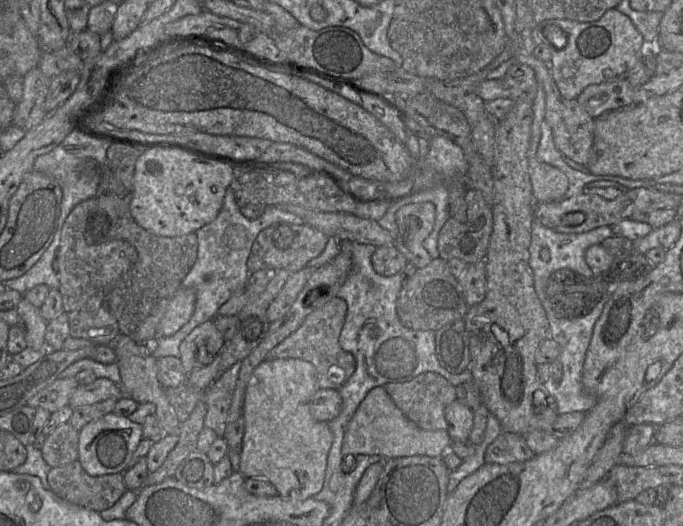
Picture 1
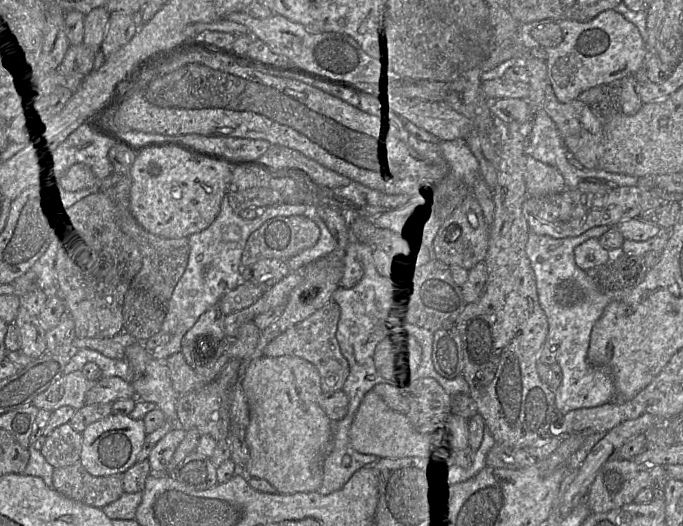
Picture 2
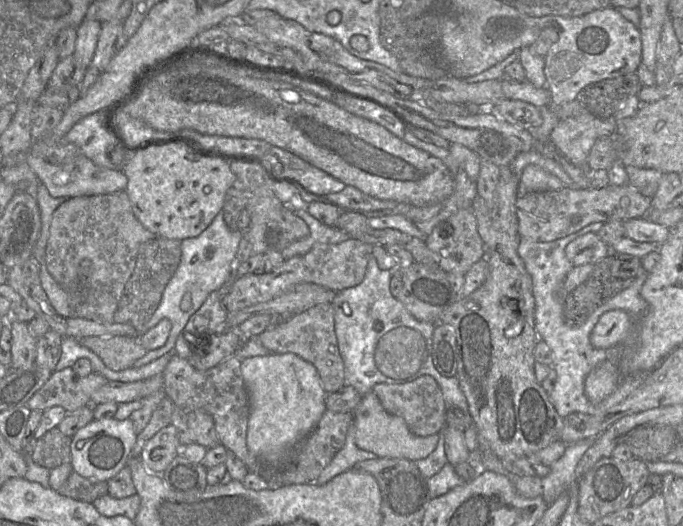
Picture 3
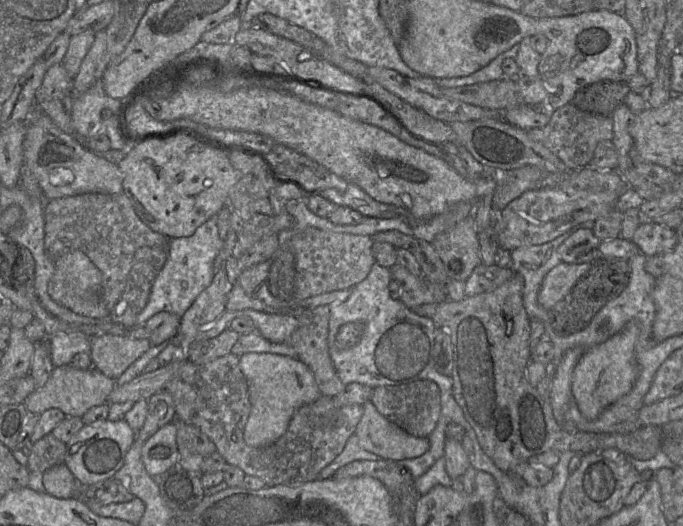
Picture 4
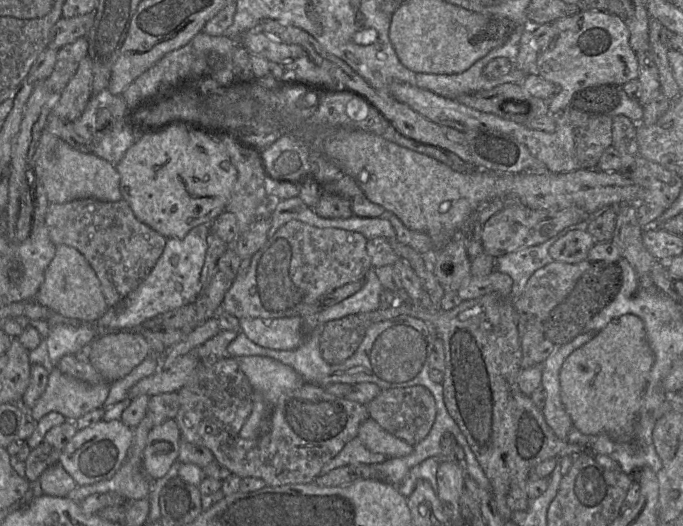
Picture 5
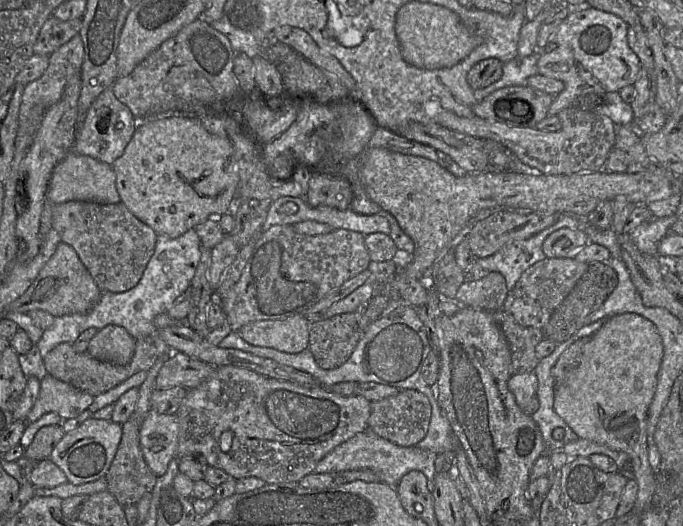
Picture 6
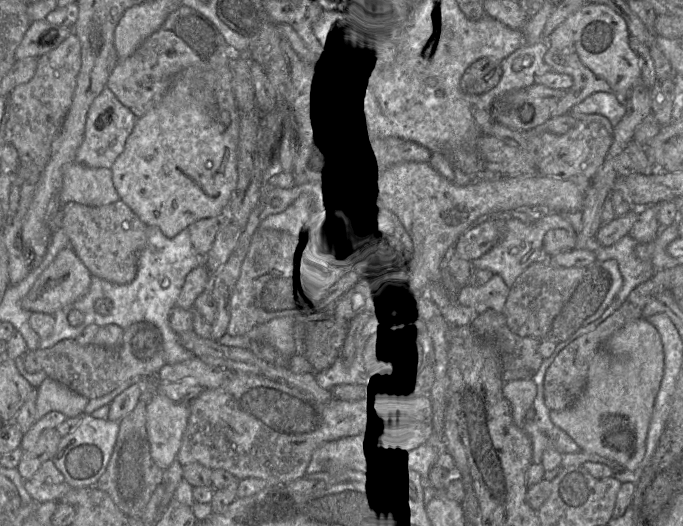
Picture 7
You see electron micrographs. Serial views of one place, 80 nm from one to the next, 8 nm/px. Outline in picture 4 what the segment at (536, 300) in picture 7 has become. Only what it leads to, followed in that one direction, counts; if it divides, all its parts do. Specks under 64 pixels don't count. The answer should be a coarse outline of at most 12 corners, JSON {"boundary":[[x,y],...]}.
{"boundary":[[560,263],[545,277],[539,304],[551,311],[591,269]]}

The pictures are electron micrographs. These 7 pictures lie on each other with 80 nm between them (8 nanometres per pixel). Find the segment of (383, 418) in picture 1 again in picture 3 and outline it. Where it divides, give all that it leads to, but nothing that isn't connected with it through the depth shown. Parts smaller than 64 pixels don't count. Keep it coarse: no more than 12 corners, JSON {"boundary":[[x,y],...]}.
{"boundary":[[366,394],[355,414],[357,446],[378,458],[417,461],[439,435],[414,435]]}

